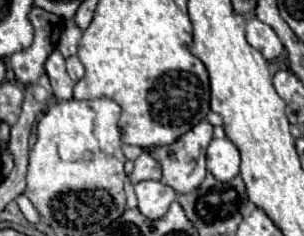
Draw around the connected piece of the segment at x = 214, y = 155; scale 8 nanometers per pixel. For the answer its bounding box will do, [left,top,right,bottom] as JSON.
[208,138,240,182]

